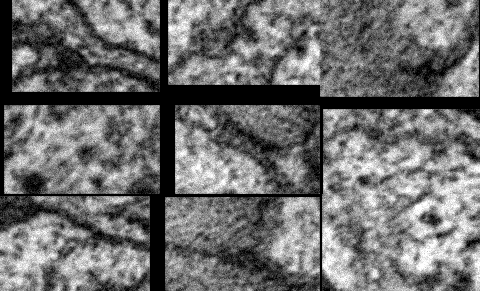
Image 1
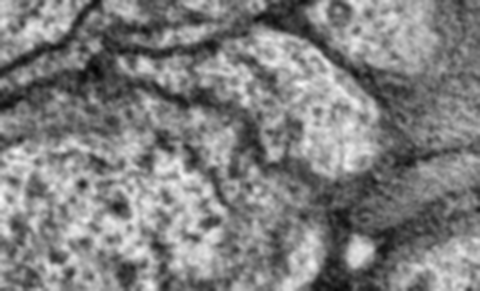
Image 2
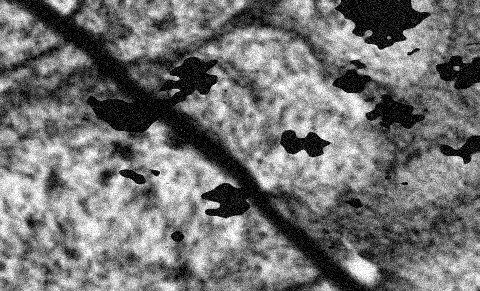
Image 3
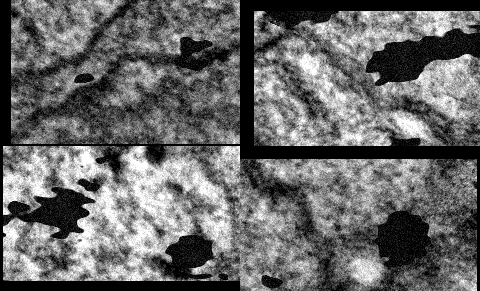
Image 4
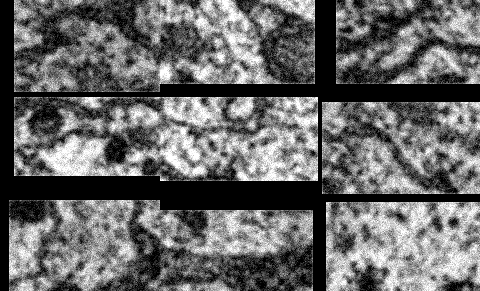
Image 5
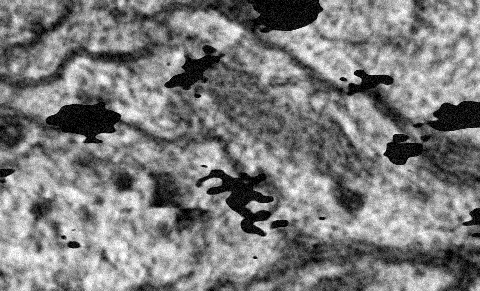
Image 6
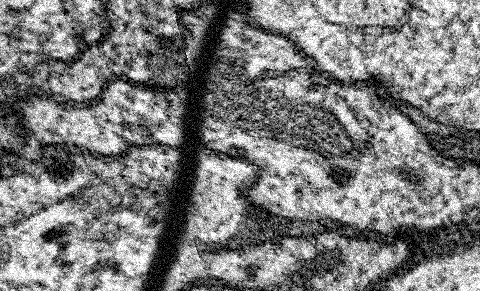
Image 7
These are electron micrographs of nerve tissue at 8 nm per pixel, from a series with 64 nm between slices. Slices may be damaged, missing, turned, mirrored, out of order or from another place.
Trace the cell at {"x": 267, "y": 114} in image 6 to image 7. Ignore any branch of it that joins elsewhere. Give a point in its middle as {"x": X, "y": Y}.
{"x": 325, "y": 150}

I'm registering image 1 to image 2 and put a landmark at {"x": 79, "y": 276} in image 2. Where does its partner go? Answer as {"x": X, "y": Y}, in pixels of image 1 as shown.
{"x": 85, "y": 184}

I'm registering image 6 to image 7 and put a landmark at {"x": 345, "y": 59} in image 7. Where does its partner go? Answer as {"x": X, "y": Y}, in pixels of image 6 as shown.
{"x": 342, "y": 71}

